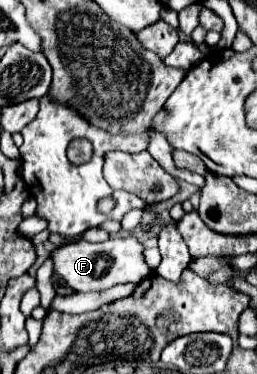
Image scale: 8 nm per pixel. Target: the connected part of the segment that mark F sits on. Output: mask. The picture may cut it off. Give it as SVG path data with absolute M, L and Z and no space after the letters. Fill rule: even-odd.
M134 236L128 238L108 238L106 242L92 244L86 240L60 246L52 252L54 270L66 280L66 284L76 292L102 292L116 284L140 284L152 274L150 266L144 262L144 244Z

